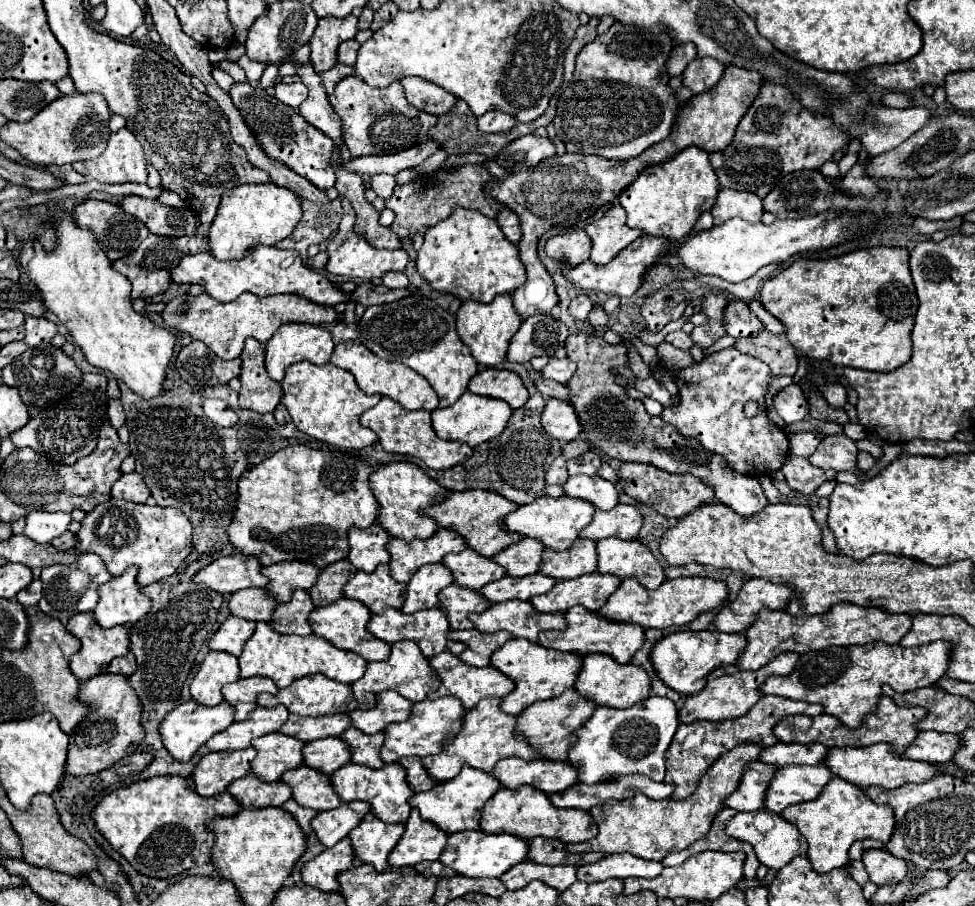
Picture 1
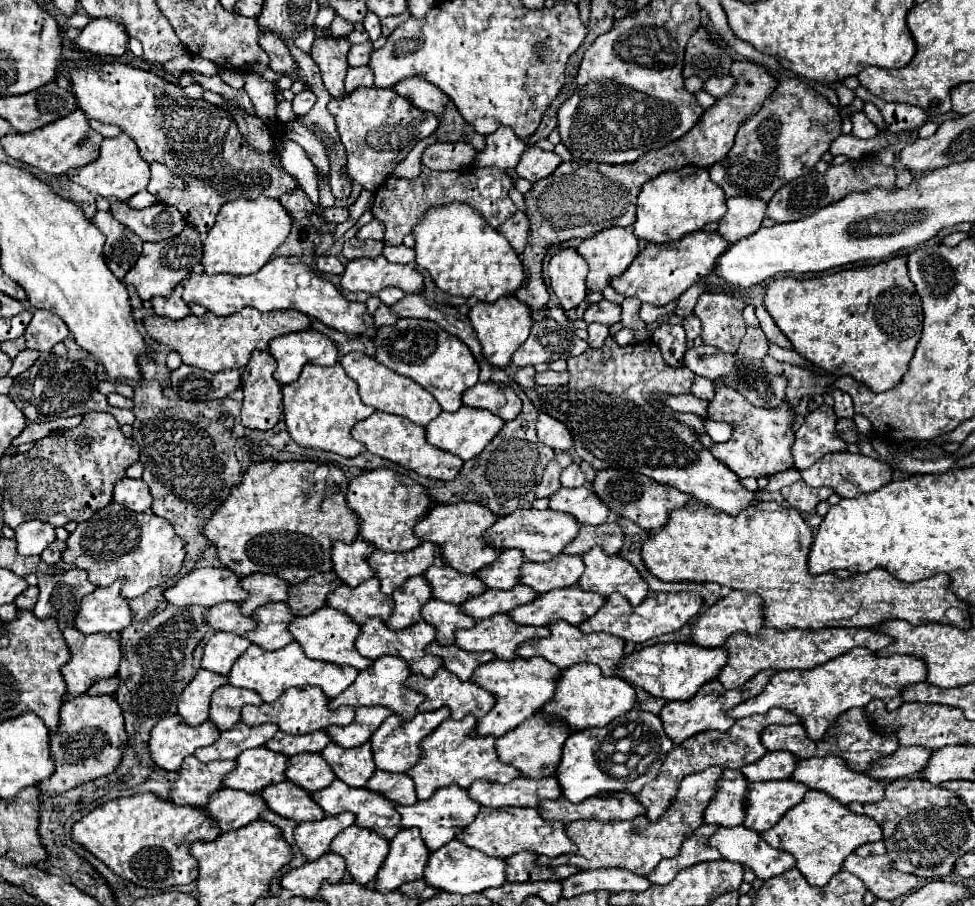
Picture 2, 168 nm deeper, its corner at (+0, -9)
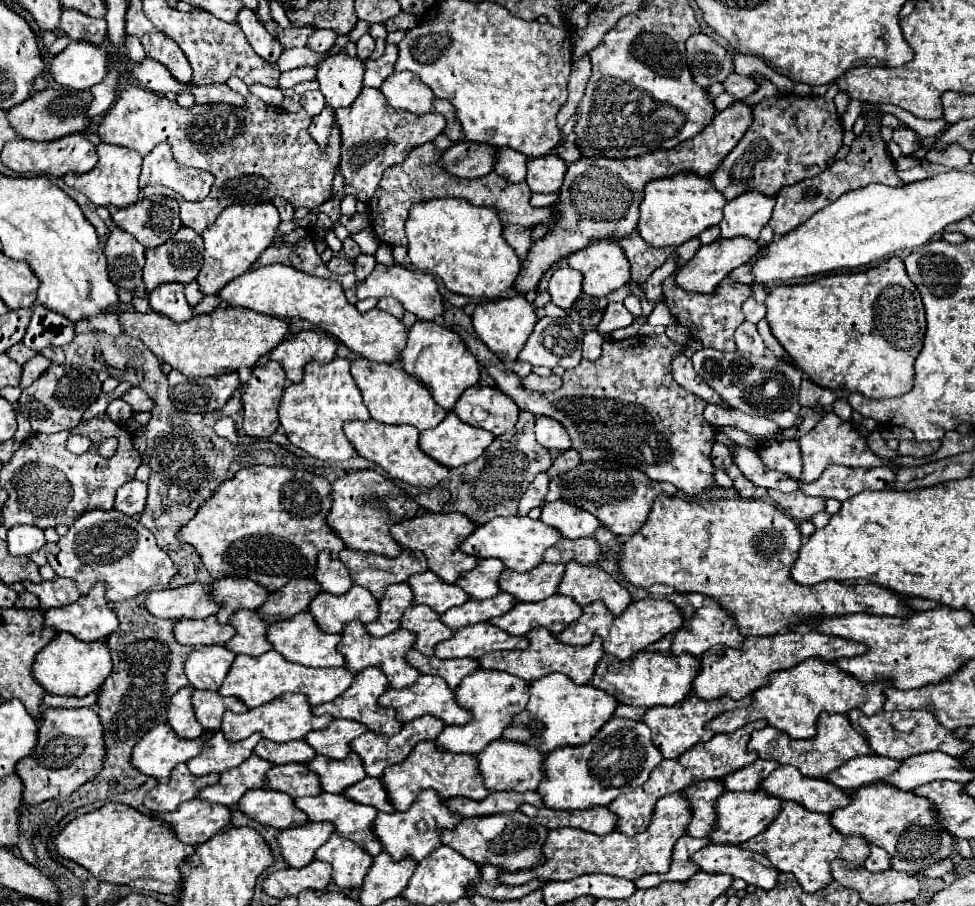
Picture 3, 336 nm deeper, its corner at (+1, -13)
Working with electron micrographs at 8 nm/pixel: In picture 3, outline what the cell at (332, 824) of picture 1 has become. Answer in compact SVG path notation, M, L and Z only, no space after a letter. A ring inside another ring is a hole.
M308 823L306 827L292 827L278 833L278 845L290 867L306 867L314 853L328 841L334 833L332 823Z

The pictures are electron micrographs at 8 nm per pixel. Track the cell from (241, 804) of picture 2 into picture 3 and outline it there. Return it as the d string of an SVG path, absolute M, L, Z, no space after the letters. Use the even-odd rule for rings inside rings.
M198 797L194 801L186 801L186 805L180 805L174 813L158 813L156 817L166 825L172 825L178 839L190 845L200 845L212 839L232 821L228 807Z

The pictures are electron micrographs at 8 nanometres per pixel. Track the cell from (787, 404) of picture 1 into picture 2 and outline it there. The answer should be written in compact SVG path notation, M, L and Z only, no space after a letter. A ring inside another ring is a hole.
M821 405L819 409L805 415L805 423L797 429L795 445L791 449L795 467L799 471L811 467L827 453L847 451L847 443L843 443L843 439L839 439L835 431L835 421L837 415L829 405Z

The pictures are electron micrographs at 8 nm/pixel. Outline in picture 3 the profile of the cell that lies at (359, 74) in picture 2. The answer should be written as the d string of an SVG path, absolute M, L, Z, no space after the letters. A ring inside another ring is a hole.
M386 45L386 51L384 51L384 55L380 59L376 59L376 61L366 59L364 61L364 67L366 67L366 71L364 71L364 85L380 89L382 83L386 81L386 77L394 73L396 57L398 57L396 45Z

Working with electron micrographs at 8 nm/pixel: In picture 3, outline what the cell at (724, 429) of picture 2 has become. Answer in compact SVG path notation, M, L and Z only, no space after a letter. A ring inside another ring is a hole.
M736 445L732 451L736 451L734 463L744 473L744 477L750 479L754 485L768 487L768 489L778 489L778 491L786 491L786 493L798 489L798 481L796 479L790 479L788 475L778 473L778 471L766 469L752 449Z

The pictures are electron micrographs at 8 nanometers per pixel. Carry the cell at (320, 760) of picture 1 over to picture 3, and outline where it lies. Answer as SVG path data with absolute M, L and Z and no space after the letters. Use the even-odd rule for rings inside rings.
M286 763L286 765L274 765L266 775L266 787L284 791L292 799L306 797L306 795L318 795L322 791L320 779L306 763Z

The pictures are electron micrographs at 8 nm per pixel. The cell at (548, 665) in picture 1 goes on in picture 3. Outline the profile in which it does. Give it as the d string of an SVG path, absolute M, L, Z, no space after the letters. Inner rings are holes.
M478 669L470 677L462 679L462 685L458 685L456 701L472 711L472 721L462 727L444 727L444 731L438 735L436 743L442 751L452 753L480 753L488 743L502 737L504 729L510 725L510 721L522 713L528 701L528 685L520 677L514 677L510 673L502 671L484 671Z

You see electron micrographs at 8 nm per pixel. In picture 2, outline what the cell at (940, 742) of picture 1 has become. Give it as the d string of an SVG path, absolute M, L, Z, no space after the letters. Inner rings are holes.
M899 747L895 751L895 755L875 761L875 765L871 765L867 775L873 777L873 779L881 779L881 781L913 777L913 775L923 771L929 757L931 757L929 749L923 749L923 747Z

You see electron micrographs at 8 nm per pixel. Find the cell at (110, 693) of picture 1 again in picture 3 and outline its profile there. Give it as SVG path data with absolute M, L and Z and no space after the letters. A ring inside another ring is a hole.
M48 707L40 721L38 745L26 761L18 763L18 777L24 783L24 803L38 805L40 801L66 797L80 785L92 781L102 771L106 759L104 727L98 713L90 707L60 709Z

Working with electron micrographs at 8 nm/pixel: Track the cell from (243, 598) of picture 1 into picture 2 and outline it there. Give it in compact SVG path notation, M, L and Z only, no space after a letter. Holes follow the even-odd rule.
M231 601L213 605L211 609L207 609L205 621L215 631L227 631L227 633L235 633L235 635L243 635L243 633L255 629L255 621L241 613L239 603L231 603Z

